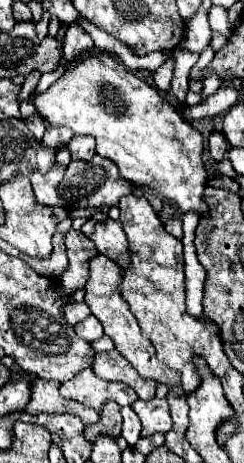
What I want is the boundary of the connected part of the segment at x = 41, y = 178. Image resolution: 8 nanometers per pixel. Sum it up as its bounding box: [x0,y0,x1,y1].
[31,164,70,208]

